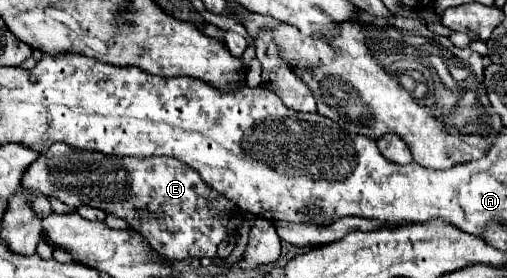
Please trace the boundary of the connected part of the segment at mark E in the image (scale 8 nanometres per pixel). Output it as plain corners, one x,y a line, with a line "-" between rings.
54,143
36,163
30,163
24,173
24,187
32,187
40,195
56,197
72,207
90,205
118,215
144,235
154,251
172,261
218,257
218,245
246,221
246,211
222,193
212,191
192,167
172,157
120,159

